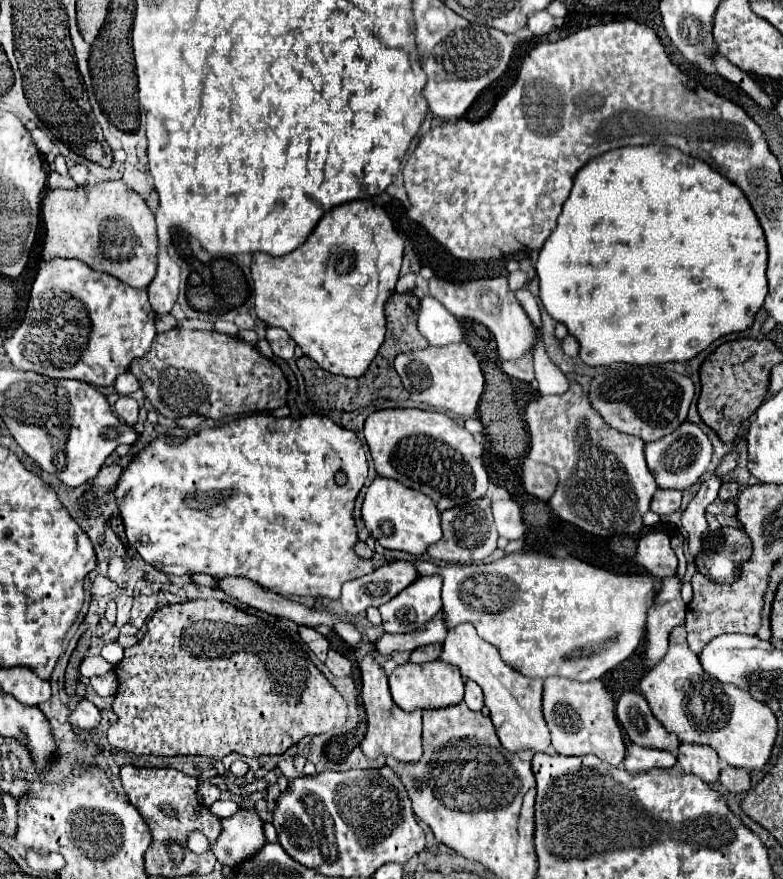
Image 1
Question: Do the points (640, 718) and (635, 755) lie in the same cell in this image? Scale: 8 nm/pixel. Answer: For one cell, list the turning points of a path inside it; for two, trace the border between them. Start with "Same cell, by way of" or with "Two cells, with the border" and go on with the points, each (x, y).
Two cells, with the border (630, 743), (640, 745), (640, 747), (661, 749), (674, 752)

